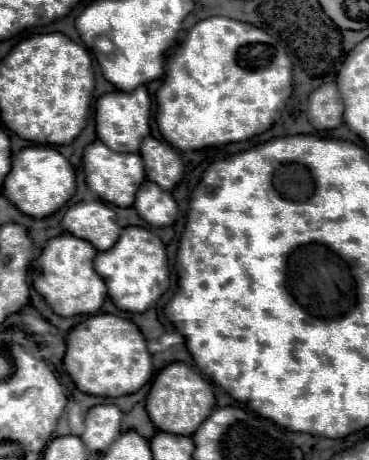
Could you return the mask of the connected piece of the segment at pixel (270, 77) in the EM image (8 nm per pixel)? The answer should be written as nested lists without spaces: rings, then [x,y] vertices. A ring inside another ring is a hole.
[[[211,16],[197,22],[189,32],[179,52],[167,60],[165,82],[157,90],[157,126],[161,136],[180,151],[219,147],[231,142],[243,142],[263,134],[281,116],[287,98],[293,92],[293,72],[287,52],[265,30],[237,22],[225,16]]]

